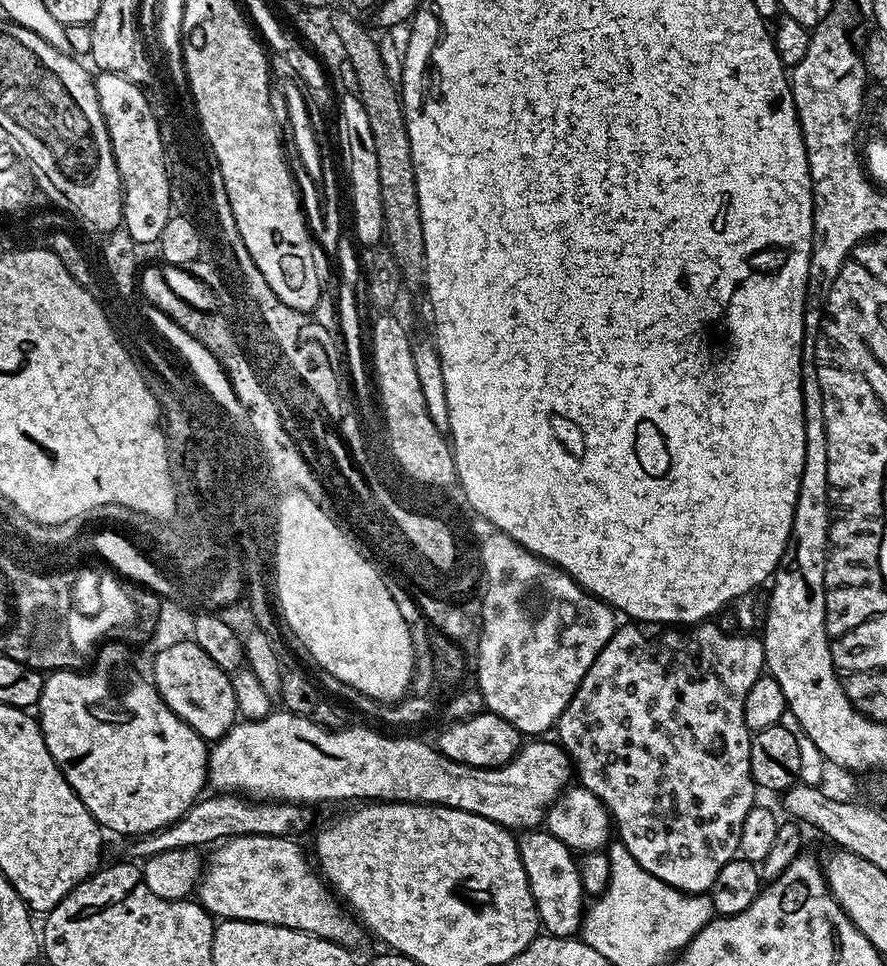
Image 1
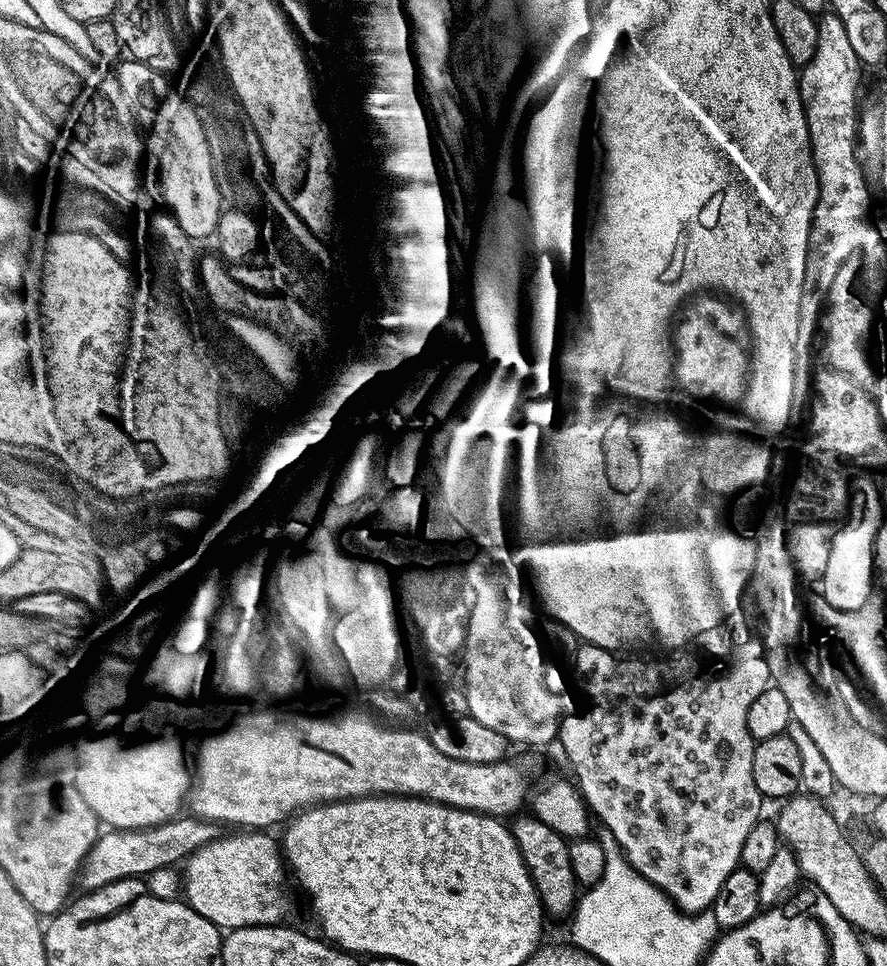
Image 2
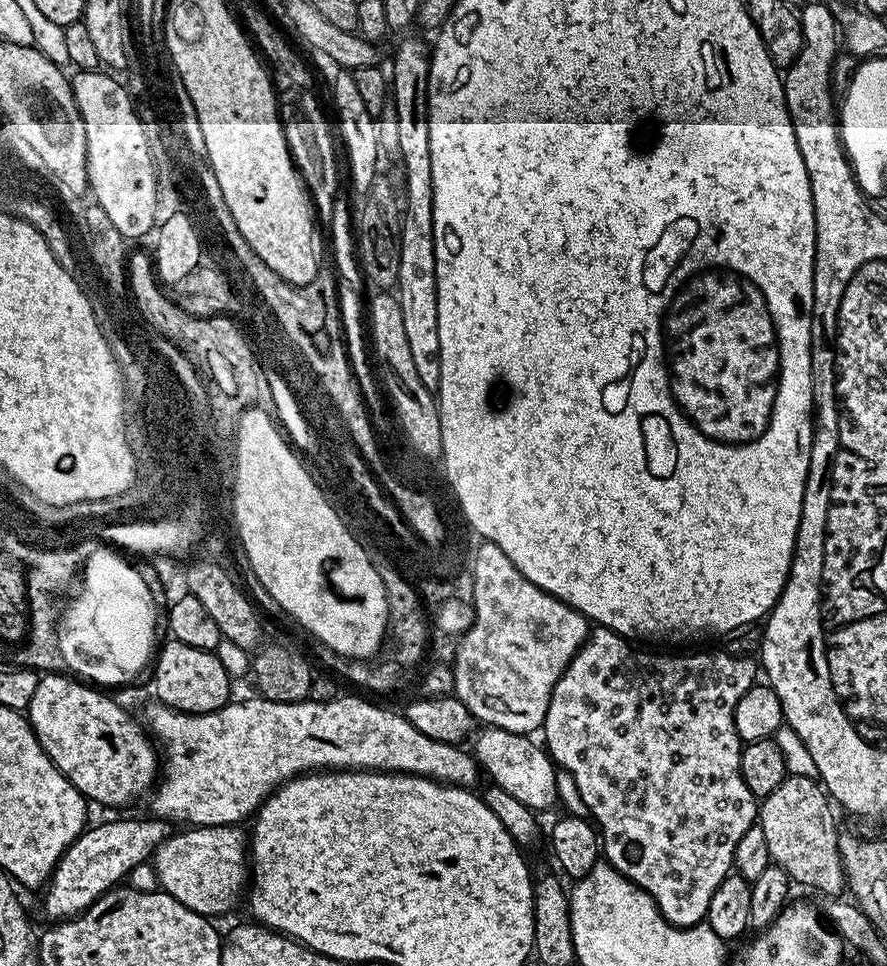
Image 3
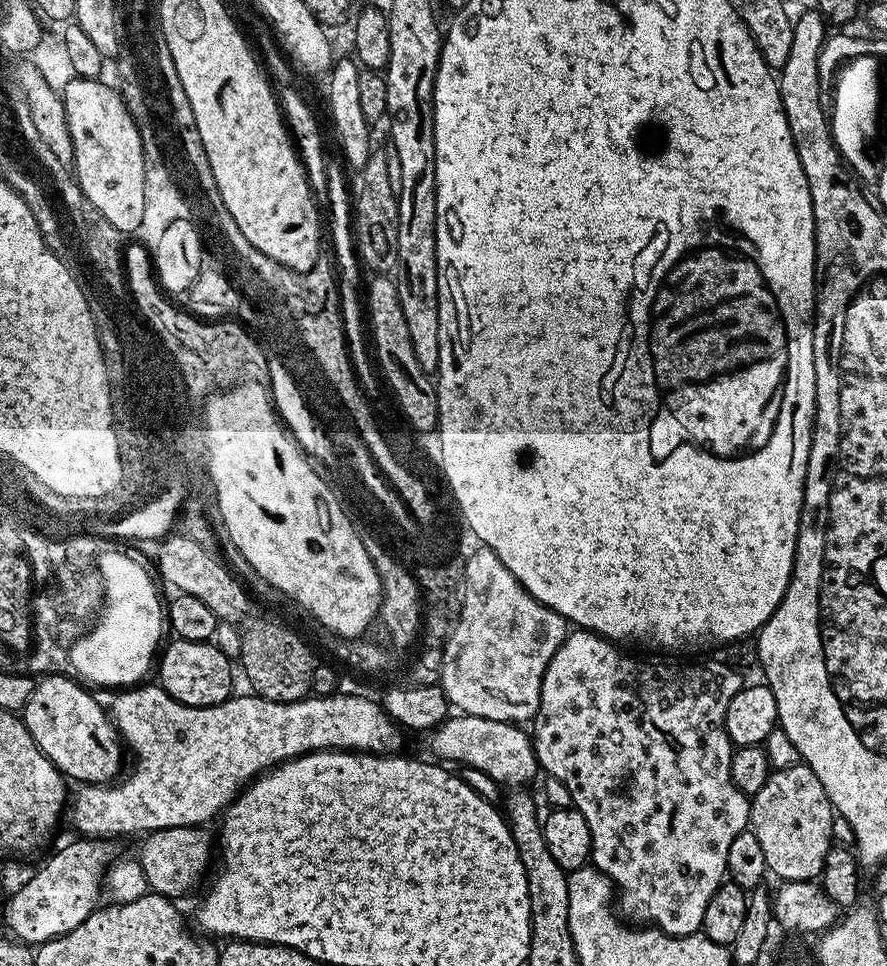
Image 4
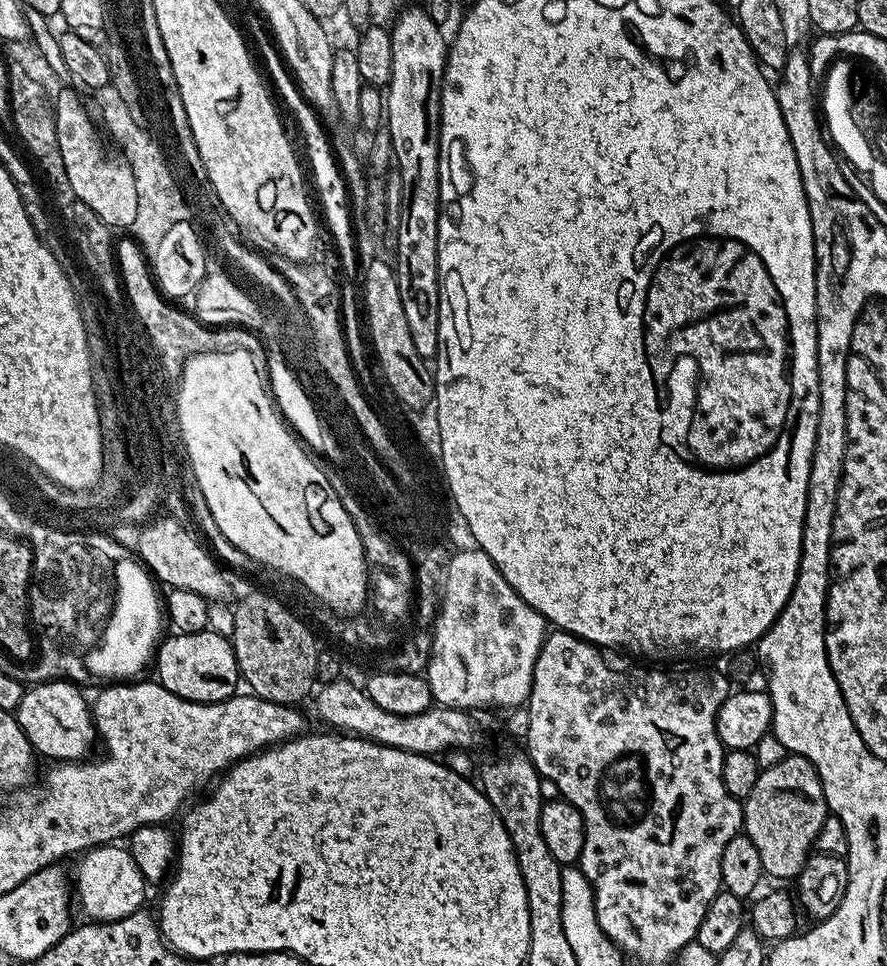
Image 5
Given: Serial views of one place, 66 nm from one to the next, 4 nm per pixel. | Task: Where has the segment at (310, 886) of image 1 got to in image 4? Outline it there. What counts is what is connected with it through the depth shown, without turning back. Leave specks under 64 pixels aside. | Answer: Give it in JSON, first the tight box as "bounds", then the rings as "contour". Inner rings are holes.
{"bounds":[138,827,214,898],"contour":[[[203,827],[167,828],[149,832],[139,841],[138,859],[146,874],[149,889],[157,896],[177,898],[184,896],[204,876],[208,868],[208,847],[213,847],[214,840],[204,833]]]}

